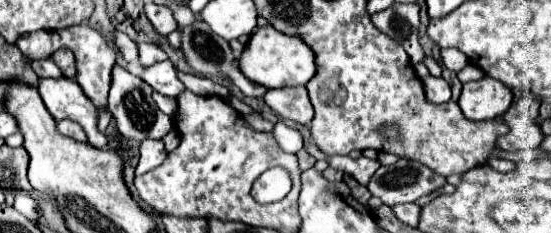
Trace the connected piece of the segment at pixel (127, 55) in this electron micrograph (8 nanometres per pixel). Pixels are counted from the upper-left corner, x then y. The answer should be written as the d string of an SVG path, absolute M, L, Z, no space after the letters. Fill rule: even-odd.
M114 32L114 42L118 46L118 50L122 52L124 60L126 62L132 62L132 60L138 60L138 46L122 32Z

